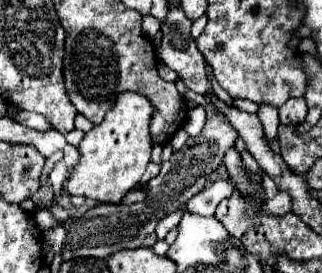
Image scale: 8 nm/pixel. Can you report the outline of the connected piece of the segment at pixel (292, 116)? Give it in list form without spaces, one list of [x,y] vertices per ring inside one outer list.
[[[288,99],[280,109],[280,123],[302,123],[306,119],[306,101],[304,99]]]

